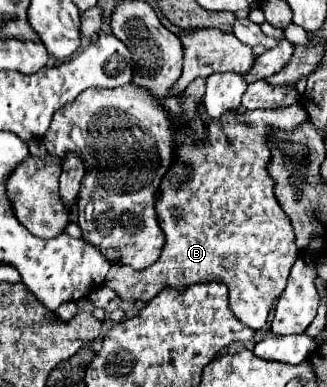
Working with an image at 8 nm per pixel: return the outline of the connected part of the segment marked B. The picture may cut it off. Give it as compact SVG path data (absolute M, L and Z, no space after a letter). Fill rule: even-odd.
M294 103L284 109L256 109L244 111L240 115L226 113L220 121L216 121L216 125L220 127L210 127L212 123L208 123L210 135L204 145L196 145L190 135L182 131L182 135L178 135L178 159L174 159L174 167L170 167L170 171L164 175L156 203L162 231L166 235L166 245L160 259L150 267L150 271L136 271L124 265L112 265L102 285L120 295L122 301L148 303L166 287L184 291L186 287L196 283L218 281L228 287L230 311L248 327L260 329L266 323L274 301L286 287L290 267L300 257L294 241L294 227L278 205L272 191L274 181L266 173L266 165L270 159L266 147L266 127L272 125L292 131L306 119L306 111L300 107L300 103Z

